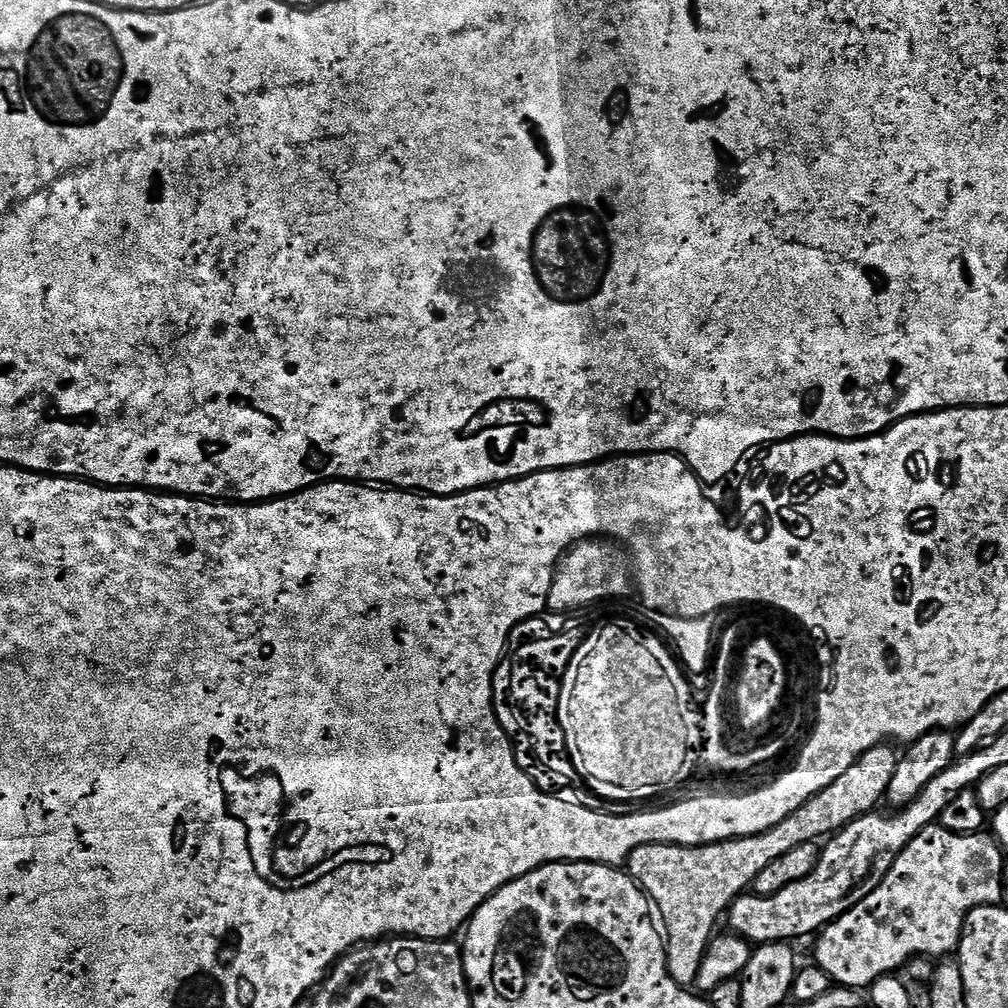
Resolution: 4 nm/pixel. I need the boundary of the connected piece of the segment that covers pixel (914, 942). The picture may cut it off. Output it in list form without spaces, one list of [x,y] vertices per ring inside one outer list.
[[[939,822],[926,826],[904,847],[902,854],[898,854],[894,866],[890,866],[886,878],[882,878],[880,885],[869,896],[862,898],[862,902],[855,904],[850,911],[843,912],[839,918],[827,924],[819,933],[818,939],[820,941],[816,944],[815,967],[826,970],[826,974],[832,980],[833,985],[842,988],[851,988],[853,990],[864,990],[871,986],[878,978],[899,973],[908,961],[914,960],[918,956],[926,956],[929,958],[937,958],[936,956],[942,956],[938,958],[951,957],[960,945],[960,939],[964,933],[964,923],[970,913],[976,908],[996,906],[1003,901],[1000,899],[1004,896],[1004,856],[1006,856],[1005,849],[1001,848],[1000,843],[996,841],[996,837],[987,831],[958,834],[957,832],[946,830]]]

